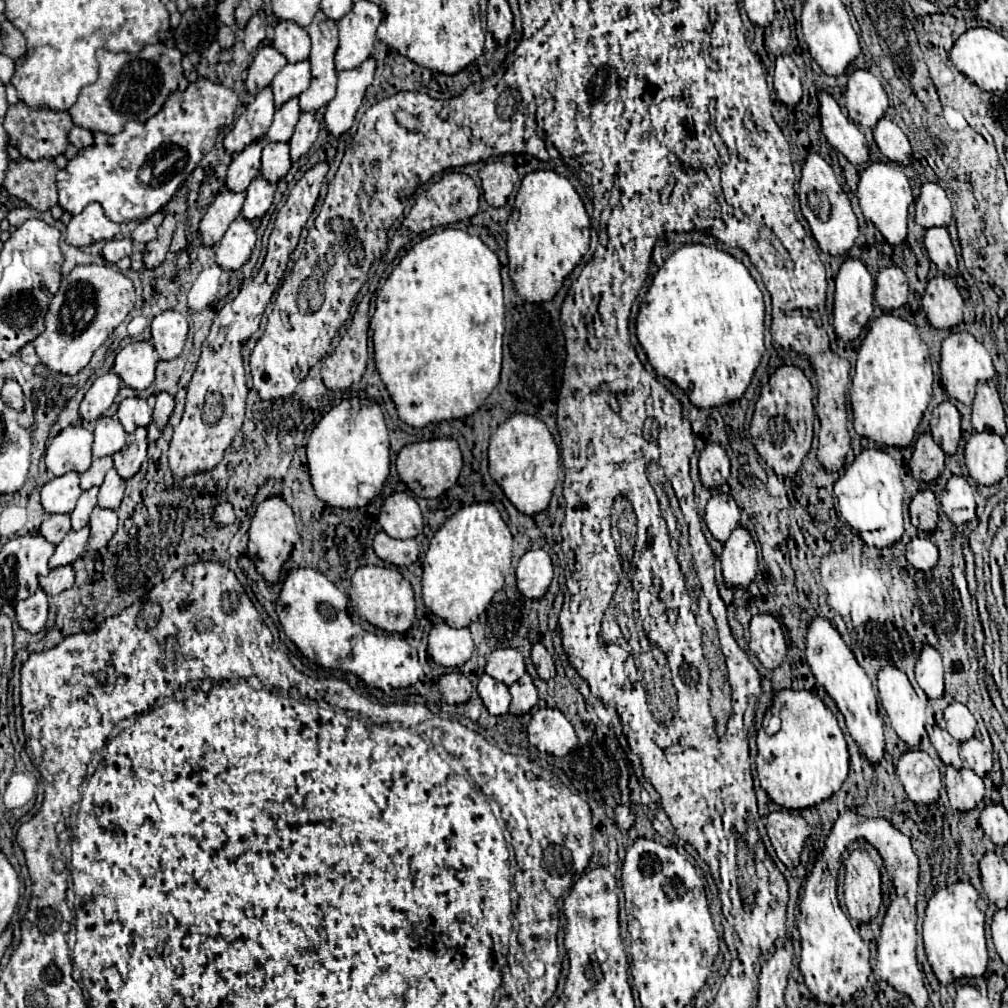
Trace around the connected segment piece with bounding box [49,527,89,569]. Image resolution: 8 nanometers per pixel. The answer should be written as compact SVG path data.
M83 527L81 531L69 531L65 539L55 547L53 557L49 559L49 567L61 567L71 565L81 553L85 553L89 543L89 527Z

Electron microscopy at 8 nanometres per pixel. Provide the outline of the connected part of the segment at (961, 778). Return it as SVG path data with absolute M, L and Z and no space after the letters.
M949 765L945 771L945 787L947 787L951 807L959 811L973 809L985 797L983 779L975 775L975 771L965 767L955 769Z

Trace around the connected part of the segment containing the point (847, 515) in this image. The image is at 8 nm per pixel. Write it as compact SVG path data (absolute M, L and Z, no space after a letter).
M863 449L845 473L835 483L841 517L845 523L873 547L889 547L903 535L903 483L899 477L901 467L883 449Z

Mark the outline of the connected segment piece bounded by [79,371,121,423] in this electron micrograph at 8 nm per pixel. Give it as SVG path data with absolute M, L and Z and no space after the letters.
M109 371L105 375L101 375L91 385L91 389L85 393L85 399L81 401L79 413L81 413L83 421L87 421L87 423L97 421L113 405L113 399L119 393L119 389L121 389L121 379L117 373Z

